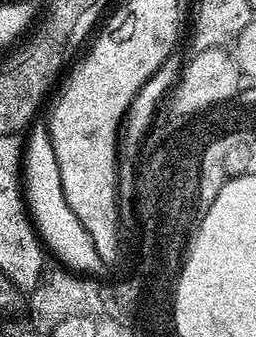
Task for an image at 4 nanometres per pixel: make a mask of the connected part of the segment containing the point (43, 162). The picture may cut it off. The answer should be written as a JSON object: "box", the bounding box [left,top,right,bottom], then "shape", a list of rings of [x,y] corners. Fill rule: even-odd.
{"box":[21,127,104,272],"shape":[[[46,127],[34,128],[26,133],[27,140],[25,136],[25,147],[21,152],[21,187],[27,211],[39,233],[39,239],[46,251],[71,272],[99,272],[103,268],[104,257],[93,246],[89,230],[85,230],[77,214],[69,210],[69,202],[65,202],[65,194],[61,190],[61,170],[57,166],[57,154],[53,154],[51,135]]]}

